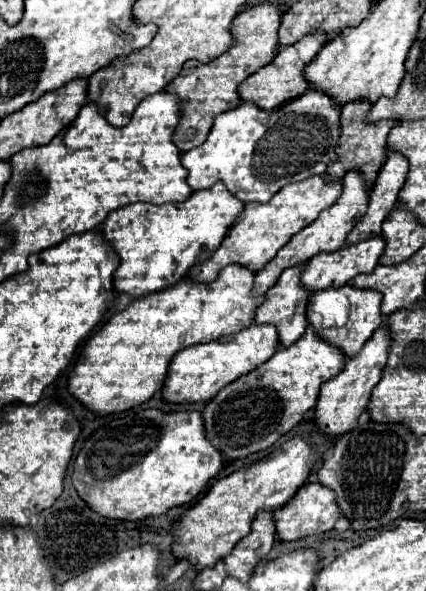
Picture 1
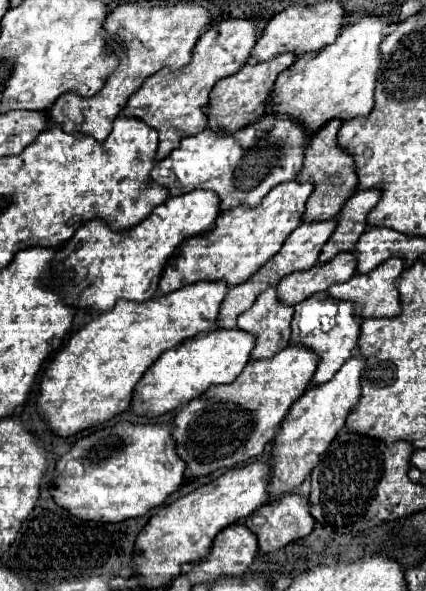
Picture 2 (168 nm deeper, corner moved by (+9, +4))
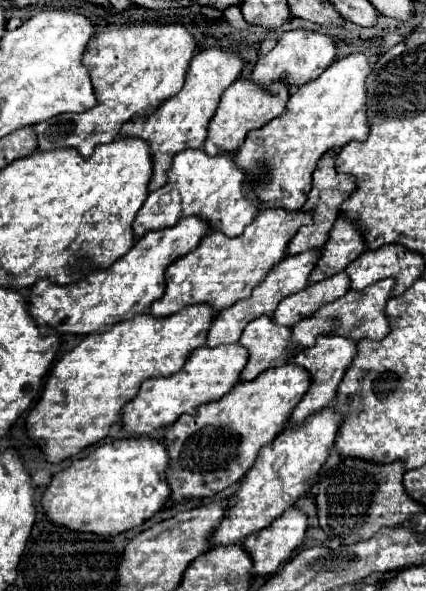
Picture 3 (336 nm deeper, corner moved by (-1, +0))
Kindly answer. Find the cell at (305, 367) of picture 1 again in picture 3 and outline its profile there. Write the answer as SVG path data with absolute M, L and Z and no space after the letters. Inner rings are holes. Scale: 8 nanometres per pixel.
M284 363L264 371L250 383L238 383L222 399L200 405L192 415L184 413L164 433L164 445L170 457L170 469L166 471L170 499L180 503L192 497L214 497L240 481L254 465L258 451L282 433L292 409L302 401L308 387L308 373L294 363Z

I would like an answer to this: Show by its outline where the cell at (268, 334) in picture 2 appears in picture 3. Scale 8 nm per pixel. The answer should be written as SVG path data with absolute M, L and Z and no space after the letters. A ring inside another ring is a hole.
M268 315L248 323L238 343L248 351L248 363L240 373L240 381L252 381L260 373L280 367L290 359L290 329L276 325Z

